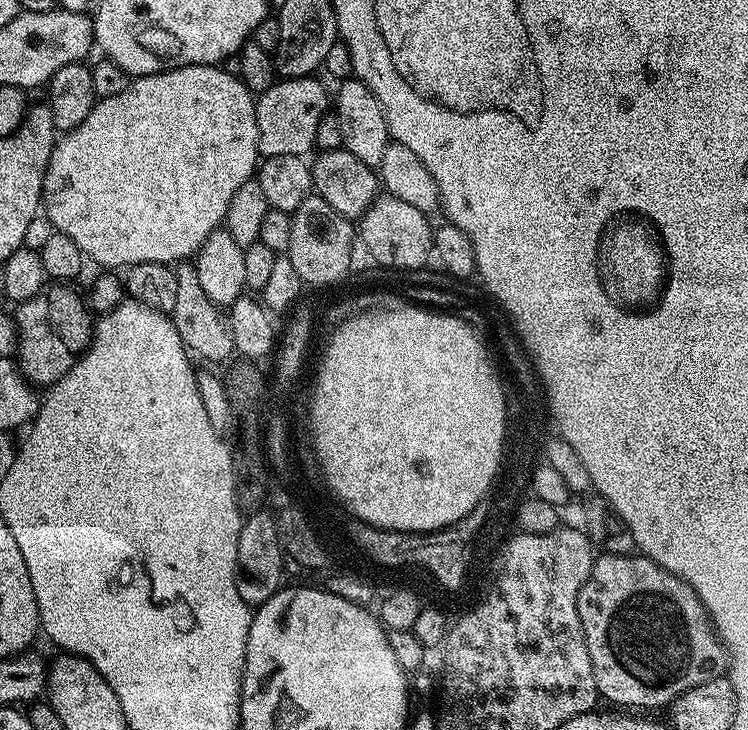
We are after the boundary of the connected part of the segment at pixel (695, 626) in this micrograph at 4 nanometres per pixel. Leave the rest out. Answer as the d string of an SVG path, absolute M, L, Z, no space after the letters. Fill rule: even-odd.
M605 552L597 555L592 561L590 578L586 578L586 586L578 594L578 618L582 618L582 634L586 638L586 650L590 654L590 666L594 666L594 682L597 693L609 700L609 705L619 706L624 710L648 710L644 708L660 708L671 705L673 700L677 700L683 692L689 692L691 688L702 686L702 682L710 682L714 678L725 675L730 661L728 653L724 647L724 641L716 632L712 625L712 619L708 617L708 608L700 600L698 594L682 578L670 574L662 566L658 566L654 561L649 560L643 554L629 554L619 556Z

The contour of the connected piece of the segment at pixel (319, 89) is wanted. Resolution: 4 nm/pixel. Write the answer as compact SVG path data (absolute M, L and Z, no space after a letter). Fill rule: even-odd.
M315 75L284 78L279 82L273 82L255 97L258 150L261 157L278 154L307 157L308 151L316 148L318 122L322 122L330 108L330 92L316 79Z

